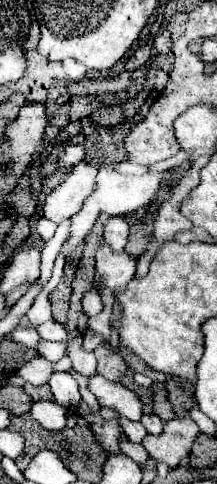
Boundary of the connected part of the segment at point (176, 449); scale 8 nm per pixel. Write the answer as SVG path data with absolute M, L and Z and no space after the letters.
M174 418L164 424L162 434L146 434L142 446L154 460L166 462L168 468L176 468L186 462L198 432L200 430L192 418Z

